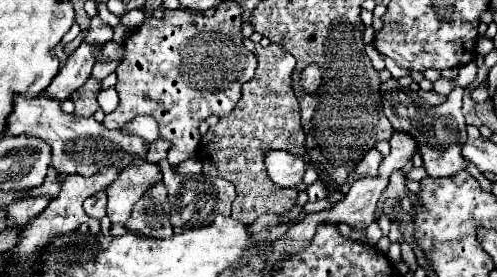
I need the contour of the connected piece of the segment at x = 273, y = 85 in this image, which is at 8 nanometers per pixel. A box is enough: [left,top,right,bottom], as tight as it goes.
[197,43,307,225]

